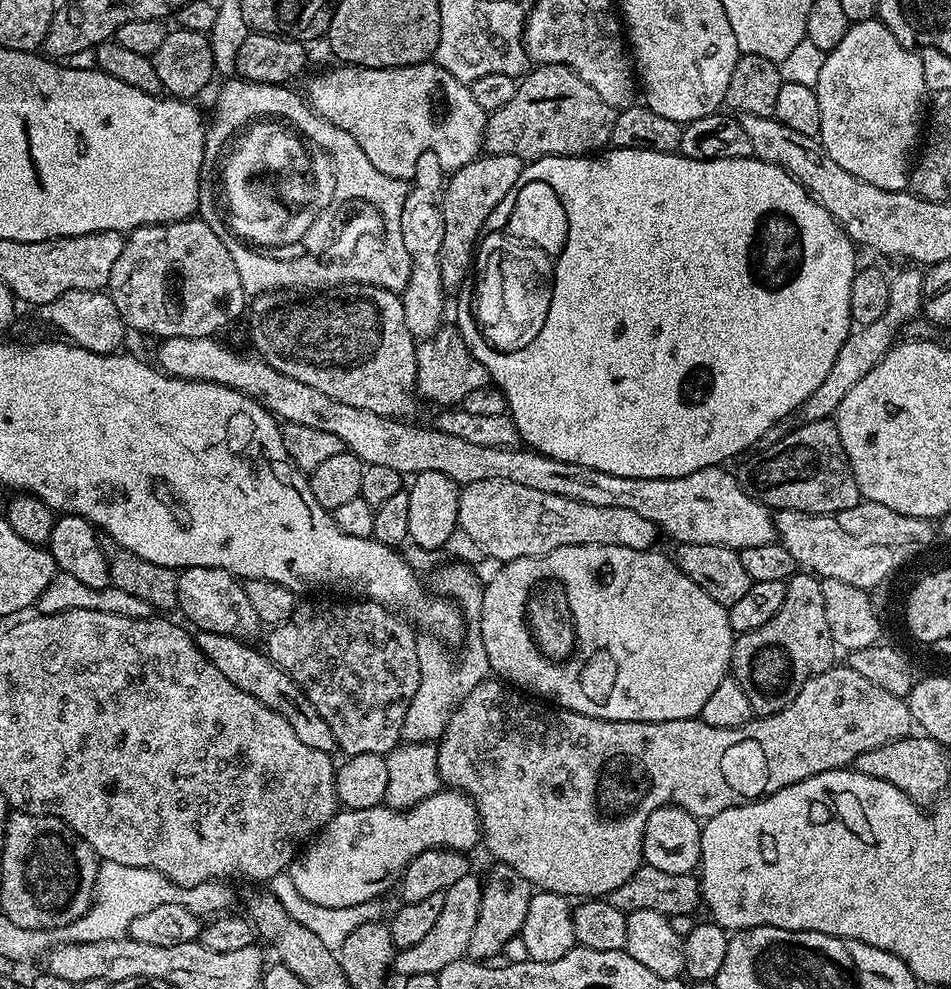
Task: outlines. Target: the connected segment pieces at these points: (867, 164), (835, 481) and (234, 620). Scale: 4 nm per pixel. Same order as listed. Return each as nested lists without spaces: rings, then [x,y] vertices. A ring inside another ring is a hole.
[[[857,20],[849,23],[845,37],[825,55],[815,90],[818,106],[822,109],[822,130],[818,139],[826,154],[830,154],[830,158],[834,158],[842,170],[850,170],[854,178],[862,178],[870,182],[870,186],[895,192],[905,191],[910,184],[914,153],[922,140],[926,97],[930,92],[920,59],[906,50],[906,46],[902,46],[894,34],[890,34],[883,20]]]
[[[835,419],[810,420],[801,425],[801,428],[796,428],[793,432],[785,431],[784,437],[778,442],[761,447],[747,457],[749,460],[738,471],[742,490],[746,490],[750,498],[762,502],[769,510],[794,510],[815,516],[831,516],[834,512],[858,506],[862,503],[862,497],[854,478],[854,470],[846,458]]]
[[[194,566],[185,568],[176,577],[178,582],[178,602],[176,608],[184,611],[187,623],[193,629],[214,634],[237,636],[240,640],[248,640],[262,628],[258,614],[254,614],[254,606],[246,594],[244,584],[226,570],[218,570],[210,566]]]

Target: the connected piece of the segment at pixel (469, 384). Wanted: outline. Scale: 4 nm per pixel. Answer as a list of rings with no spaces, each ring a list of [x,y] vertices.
[[[441,326],[438,331],[416,345],[416,391],[436,406],[463,405],[466,394],[489,387],[486,366],[474,358],[472,351],[454,326]]]

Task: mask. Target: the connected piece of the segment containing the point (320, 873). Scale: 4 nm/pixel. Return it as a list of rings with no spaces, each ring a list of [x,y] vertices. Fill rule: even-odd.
[[[455,790],[435,792],[413,808],[403,810],[387,806],[340,810],[292,861],[290,875],[294,890],[306,902],[353,908],[378,898],[391,884],[393,887],[408,863],[422,850],[453,848],[455,852],[467,853],[481,836],[476,803],[465,792]]]

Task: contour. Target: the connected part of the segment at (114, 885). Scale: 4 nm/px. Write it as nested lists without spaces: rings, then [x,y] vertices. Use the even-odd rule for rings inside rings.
[[[103,861],[98,870],[94,899],[82,916],[73,924],[59,929],[61,941],[69,944],[82,942],[102,942],[103,940],[118,940],[127,937],[130,922],[142,914],[150,914],[154,906],[163,904],[181,904],[195,916],[211,917],[213,914],[223,913],[232,904],[232,896],[228,893],[227,883],[209,882],[199,884],[193,888],[183,888],[170,878],[158,874],[158,870],[146,870],[138,866],[122,866],[119,862]]]

